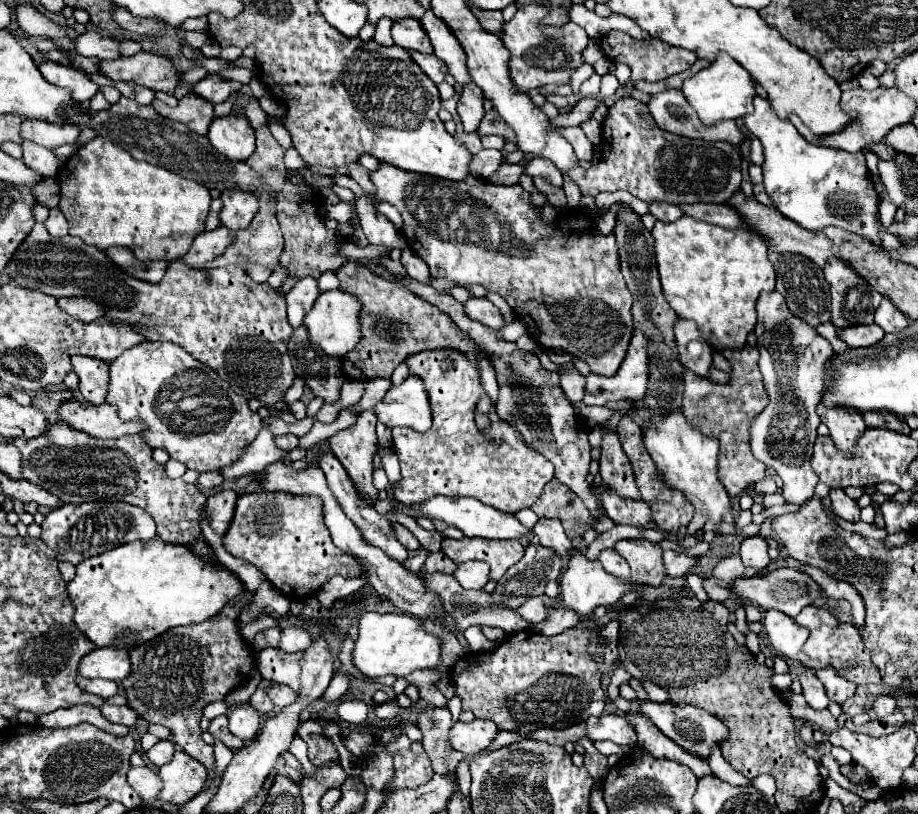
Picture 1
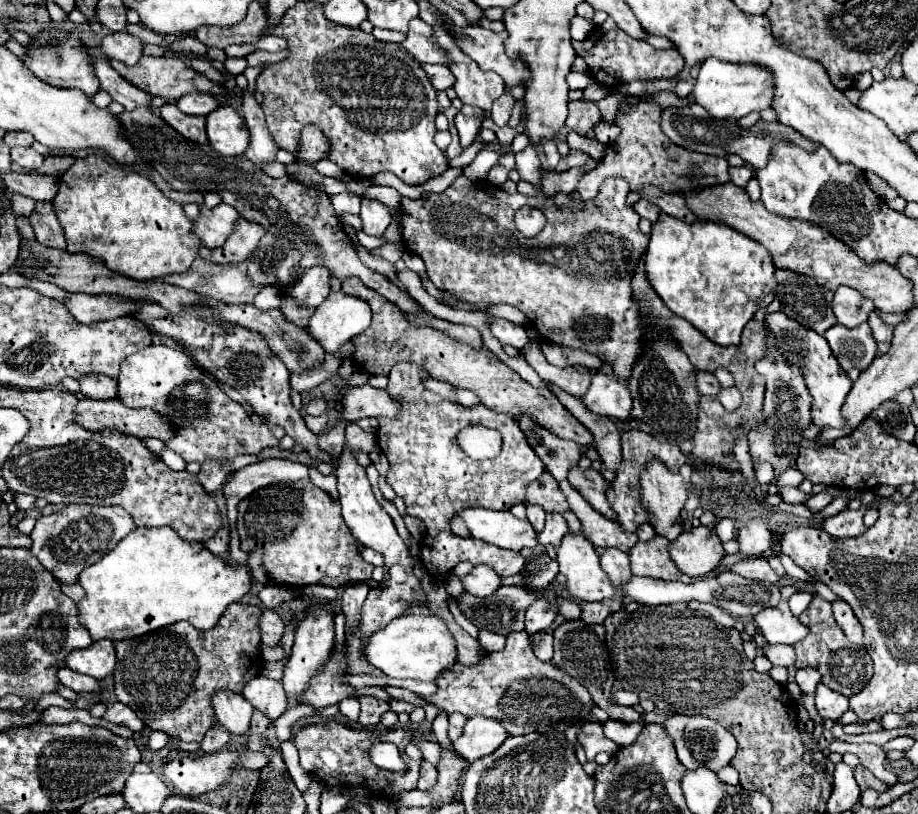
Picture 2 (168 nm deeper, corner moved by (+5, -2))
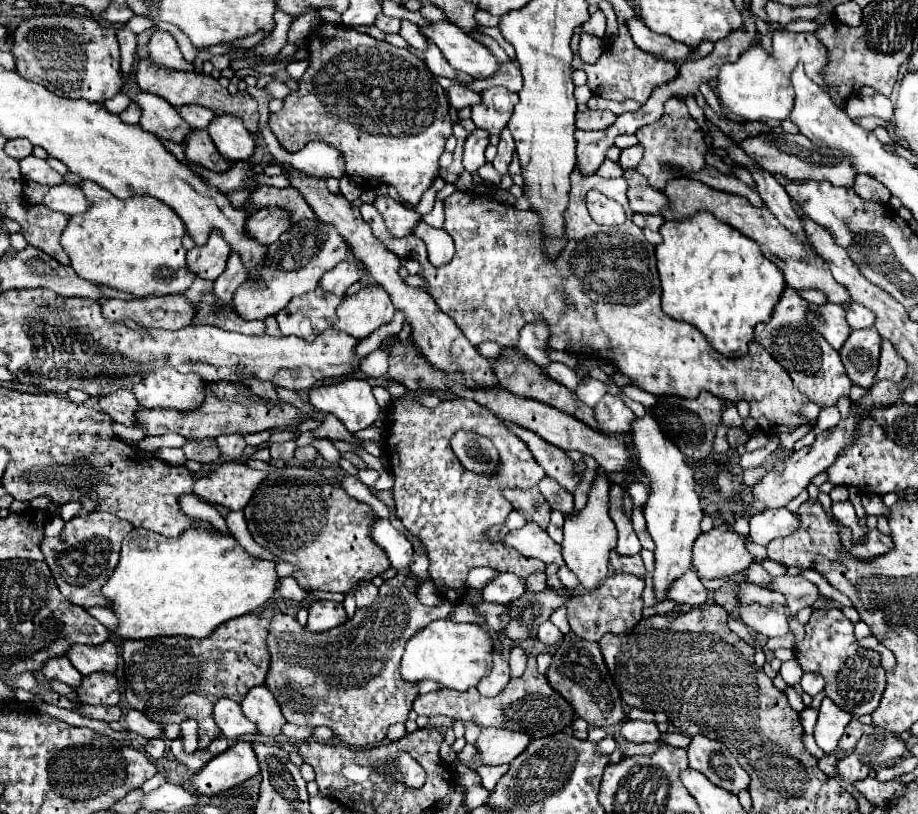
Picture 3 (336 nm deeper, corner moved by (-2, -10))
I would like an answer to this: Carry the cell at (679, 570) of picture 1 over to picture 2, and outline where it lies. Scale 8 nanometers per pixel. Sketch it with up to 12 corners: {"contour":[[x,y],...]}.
{"contour":[[693,526],[669,546],[681,572],[703,578],[725,556],[715,526]]}

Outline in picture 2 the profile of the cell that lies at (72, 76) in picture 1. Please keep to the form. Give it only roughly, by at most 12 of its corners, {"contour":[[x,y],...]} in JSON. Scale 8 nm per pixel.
{"contour":[[47,28],[21,62],[57,88],[97,94],[91,56],[73,32]]}

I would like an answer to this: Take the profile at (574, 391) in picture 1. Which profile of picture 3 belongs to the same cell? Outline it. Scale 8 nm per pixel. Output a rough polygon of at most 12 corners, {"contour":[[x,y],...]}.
{"contour":[[584,378],[574,394],[588,406],[598,404],[606,384]]}

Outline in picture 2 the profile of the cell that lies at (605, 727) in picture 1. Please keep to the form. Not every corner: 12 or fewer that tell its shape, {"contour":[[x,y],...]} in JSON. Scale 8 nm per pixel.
{"contour":[[607,720],[605,736],[619,746],[635,742],[645,722]]}

